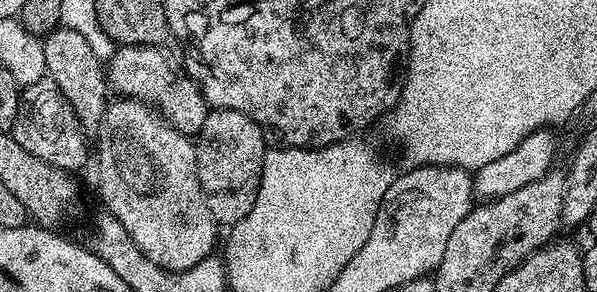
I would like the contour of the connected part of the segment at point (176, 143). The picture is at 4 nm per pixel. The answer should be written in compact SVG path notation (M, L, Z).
M134 98L112 99L101 118L97 135L99 135L99 196L103 199L103 204L107 207L104 209L106 209L109 215L117 218L117 222L121 222L121 226L125 226L125 230L129 230L129 238L133 238L133 242L137 242L141 254L145 254L145 258L157 262L157 266L168 268L170 272L189 270L193 266L197 266L197 262L201 262L207 256L212 255L216 251L215 239L218 238L221 228L213 218L213 214L205 202L205 194L201 190L201 182L197 178L197 158L195 157L194 139L168 124L150 104L144 104L142 100Z

